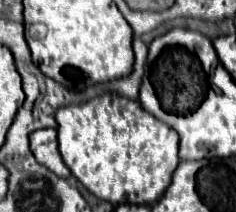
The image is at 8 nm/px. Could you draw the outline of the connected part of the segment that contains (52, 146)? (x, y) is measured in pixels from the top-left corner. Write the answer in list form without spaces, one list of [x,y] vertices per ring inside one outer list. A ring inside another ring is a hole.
[[[38,129],[30,135],[30,149],[36,157],[36,161],[48,169],[52,169],[56,175],[68,179],[72,173],[62,161],[62,155],[58,151],[56,141],[56,129]]]

